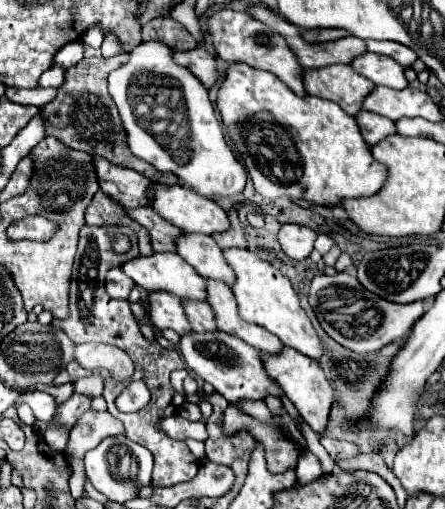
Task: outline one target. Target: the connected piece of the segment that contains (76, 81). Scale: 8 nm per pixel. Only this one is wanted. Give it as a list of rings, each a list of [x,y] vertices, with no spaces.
[[[117,55],[111,59],[91,57],[91,59],[81,59],[77,65],[67,69],[65,83],[63,83],[63,87],[59,87],[55,99],[41,107],[43,109],[41,115],[45,121],[45,135],[57,137],[59,141],[67,143],[69,147],[87,151],[91,155],[105,157],[113,165],[135,169],[137,173],[145,175],[147,179],[151,179],[155,183],[175,185],[175,183],[179,183],[179,179],[175,175],[155,171],[155,167],[151,167],[149,163],[143,163],[141,159],[135,159],[135,155],[131,155],[131,151],[127,151],[123,125],[119,123],[115,105],[111,103],[111,97],[107,95],[107,75],[123,63],[125,63],[125,55]]]

